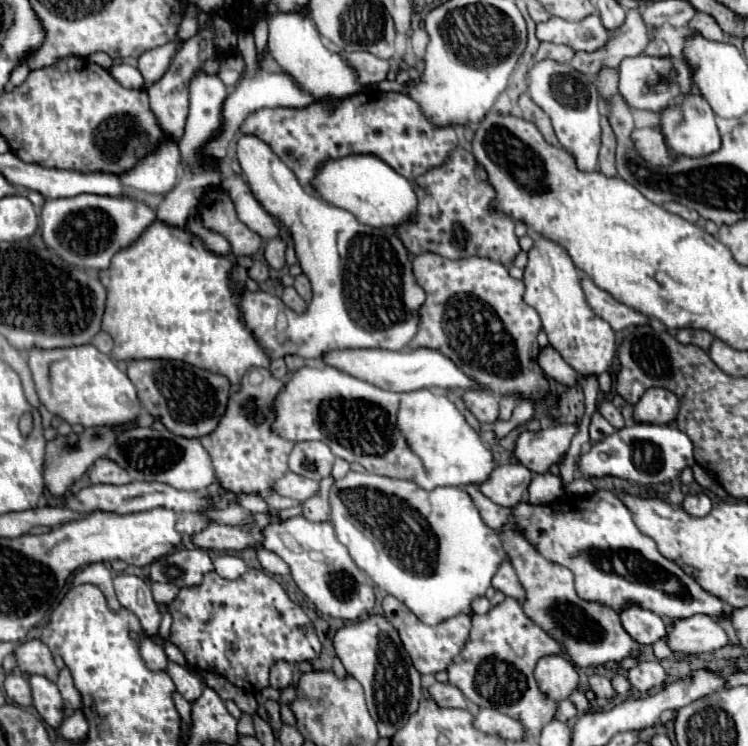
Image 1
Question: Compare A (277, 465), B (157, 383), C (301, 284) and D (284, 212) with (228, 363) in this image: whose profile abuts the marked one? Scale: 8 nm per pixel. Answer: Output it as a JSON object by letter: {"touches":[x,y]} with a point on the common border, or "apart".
{"A":{"touches":[250,369]},"B":{"touches":[185,362]},"C":"apart","D":{"touches":[250,330]}}

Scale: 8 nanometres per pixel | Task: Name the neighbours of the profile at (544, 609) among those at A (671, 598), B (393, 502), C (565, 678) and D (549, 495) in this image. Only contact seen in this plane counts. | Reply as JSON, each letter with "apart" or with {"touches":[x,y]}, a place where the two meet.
{"A":{"touches":[556,564]},"B":{"touches":[502,546]},"C":{"touches":[574,665]},"D":"apart"}

